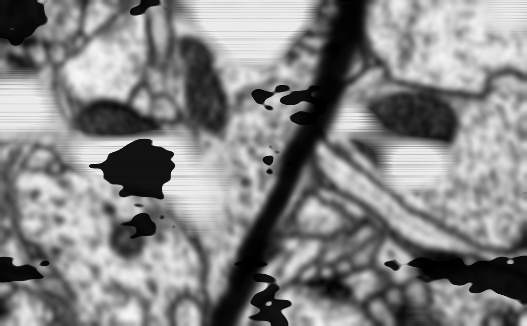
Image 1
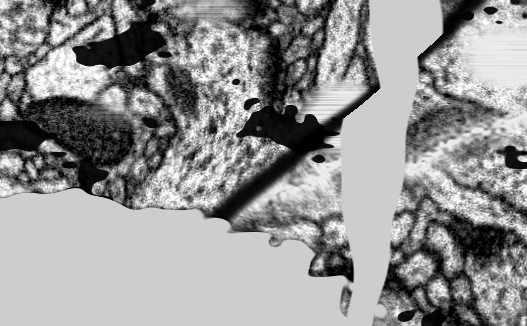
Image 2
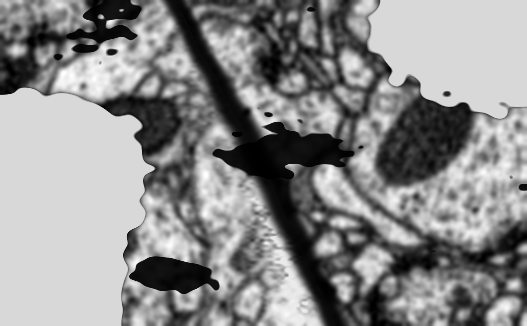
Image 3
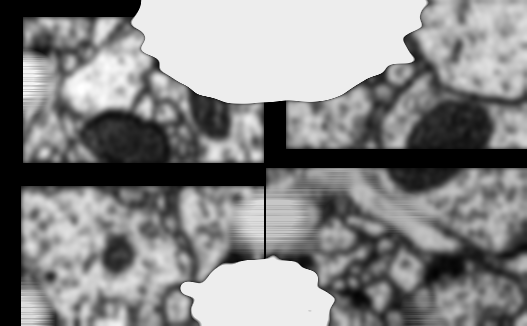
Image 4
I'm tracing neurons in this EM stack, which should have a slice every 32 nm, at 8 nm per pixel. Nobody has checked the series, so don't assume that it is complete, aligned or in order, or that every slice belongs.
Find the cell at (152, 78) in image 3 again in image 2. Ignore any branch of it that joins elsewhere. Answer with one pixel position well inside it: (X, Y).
(114, 100)

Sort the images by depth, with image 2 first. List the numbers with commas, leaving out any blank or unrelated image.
2, 1, 4, 3

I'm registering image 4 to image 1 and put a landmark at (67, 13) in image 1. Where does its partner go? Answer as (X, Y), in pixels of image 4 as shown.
(79, 24)

